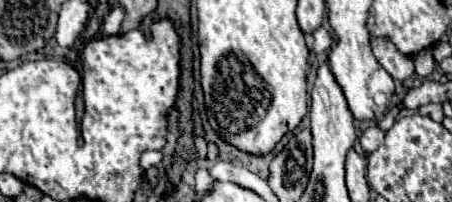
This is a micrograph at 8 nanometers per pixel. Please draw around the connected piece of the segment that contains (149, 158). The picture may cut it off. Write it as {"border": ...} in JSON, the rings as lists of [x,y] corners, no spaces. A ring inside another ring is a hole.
{"border":[[[144,152],[144,154],[140,156],[140,168],[142,168],[142,170],[148,170],[148,168],[156,166],[160,160],[162,160],[162,154],[160,154],[160,152]]]}

